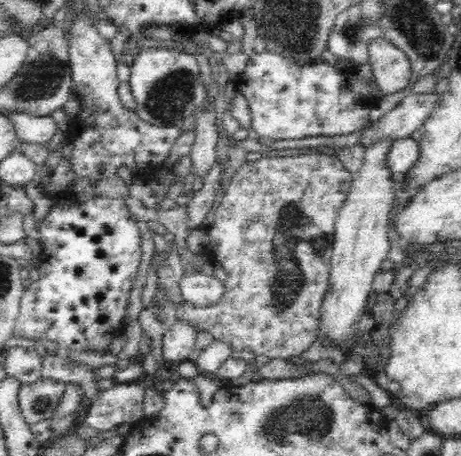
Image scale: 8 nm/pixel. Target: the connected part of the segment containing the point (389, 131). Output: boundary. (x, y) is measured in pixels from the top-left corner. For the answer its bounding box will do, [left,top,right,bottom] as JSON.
[354,93,435,149]

